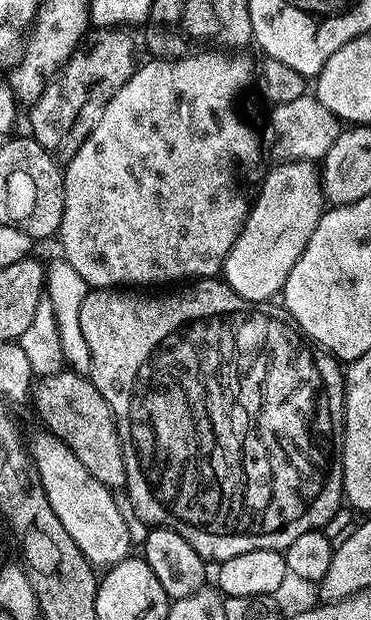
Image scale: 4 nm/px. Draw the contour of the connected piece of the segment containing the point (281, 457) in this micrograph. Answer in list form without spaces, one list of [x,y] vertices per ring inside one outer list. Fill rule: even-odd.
[[[221,277],[200,278],[171,290],[174,290],[171,294],[146,294],[150,292],[131,292],[126,288],[90,288],[84,296],[84,304],[80,304],[80,332],[84,332],[84,340],[88,340],[91,360],[88,377],[100,392],[100,396],[108,400],[114,413],[114,422],[118,426],[126,469],[124,493],[130,497],[130,506],[134,509],[135,516],[140,521],[147,522],[147,527],[175,530],[177,534],[184,536],[184,540],[188,540],[191,548],[207,563],[217,564],[232,560],[232,556],[240,556],[240,552],[252,552],[260,548],[285,552],[288,544],[296,540],[296,536],[304,536],[304,532],[309,530],[326,528],[333,520],[338,505],[343,505],[344,502],[342,416],[334,416],[334,406],[330,406],[330,390],[326,390],[326,378],[322,378],[322,370],[318,370],[318,348],[311,345],[306,335],[289,317],[281,313],[269,314],[263,303],[244,300],[244,296],[237,294]],[[248,372],[254,374],[250,382],[258,384],[276,384],[278,380],[282,380],[282,398],[264,398],[262,402],[266,410],[268,406],[270,410],[272,406],[276,406],[278,414],[276,418],[272,414],[256,418],[258,424],[252,424],[256,428],[226,428],[228,382],[244,382],[244,376],[248,376]]]

